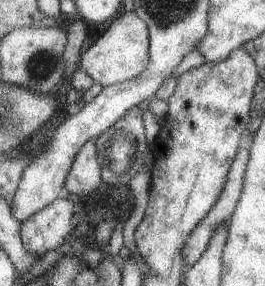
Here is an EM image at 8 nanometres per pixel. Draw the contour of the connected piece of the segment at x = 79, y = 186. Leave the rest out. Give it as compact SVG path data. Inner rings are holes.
M92 139L80 149L76 161L68 174L64 185L67 196L73 197L75 193L87 195L103 181L103 169L99 163L99 153L96 149L96 141Z

